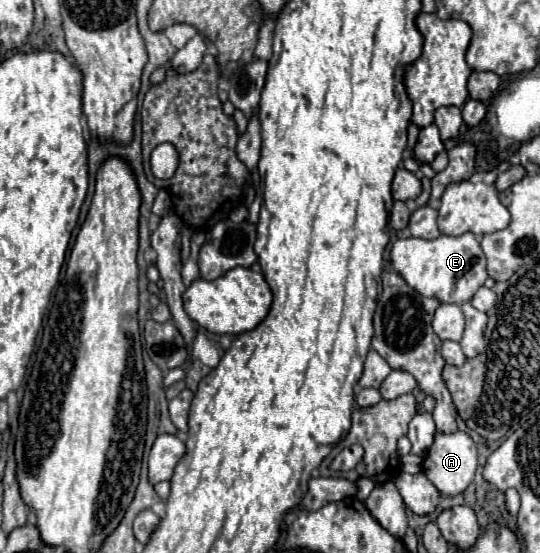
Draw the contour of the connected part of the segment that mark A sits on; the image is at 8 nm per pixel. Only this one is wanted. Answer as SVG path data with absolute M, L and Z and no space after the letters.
M457 431L453 435L437 433L435 443L431 445L431 449L427 451L427 455L423 459L423 473L437 487L437 491L445 497L457 497L459 493L463 493L467 489L467 485L473 481L475 469L477 469L475 443L471 441L469 435L465 435L461 431Z

